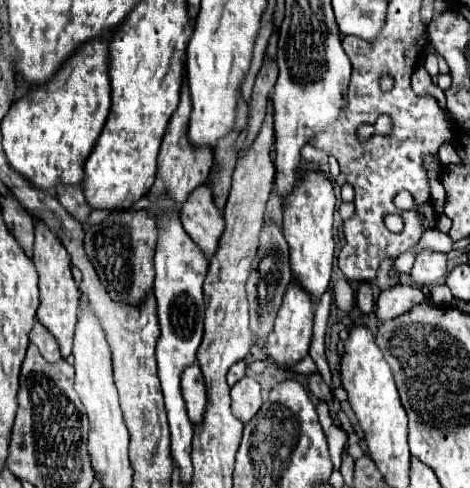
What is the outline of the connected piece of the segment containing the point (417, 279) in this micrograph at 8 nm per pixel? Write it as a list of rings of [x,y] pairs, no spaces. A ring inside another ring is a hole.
[[[431,249],[417,251],[415,265],[413,265],[411,273],[409,273],[411,281],[417,287],[443,283],[447,275],[449,275],[449,257],[447,257],[447,253],[431,251]]]

